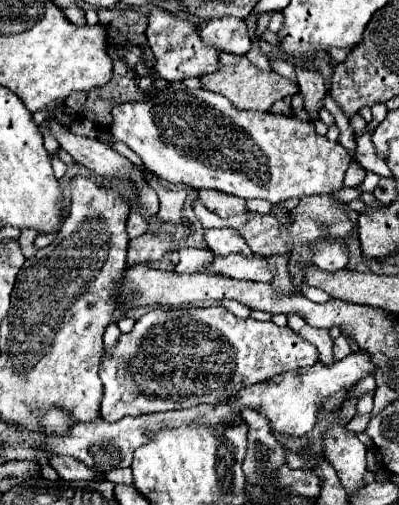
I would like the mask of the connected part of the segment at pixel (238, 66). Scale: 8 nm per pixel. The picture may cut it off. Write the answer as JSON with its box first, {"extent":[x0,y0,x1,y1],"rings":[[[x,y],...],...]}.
{"extent":[202,54,298,110],"rings":[[[220,54],[218,60],[218,70],[212,74],[202,76],[204,88],[218,92],[226,96],[230,102],[234,102],[236,108],[250,108],[250,110],[270,110],[274,102],[282,100],[284,96],[294,96],[298,94],[298,84],[276,74],[276,72],[266,72],[254,66],[246,56],[236,56],[236,54]]]}

